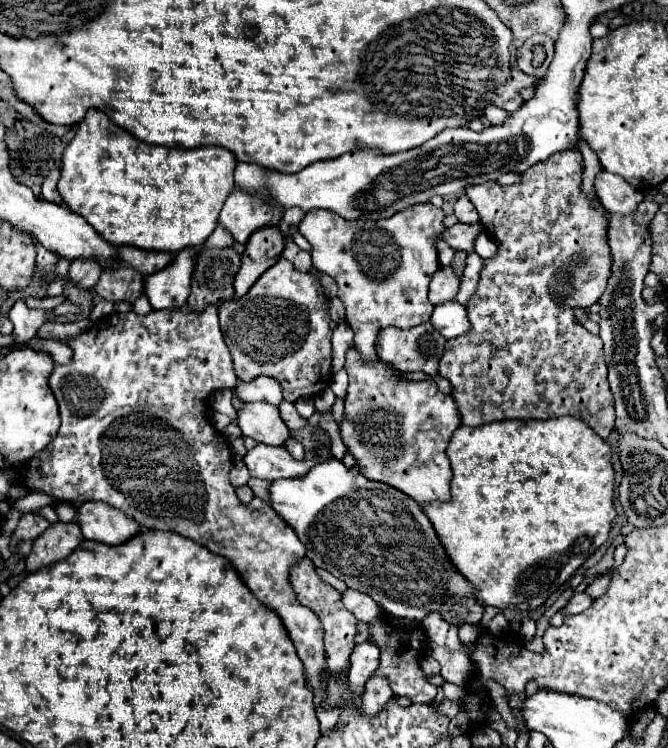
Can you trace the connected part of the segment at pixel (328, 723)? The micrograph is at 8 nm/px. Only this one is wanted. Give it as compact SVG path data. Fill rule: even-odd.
M315 710L315 712L319 718L319 724L321 724L321 732L327 732L329 728L333 728L341 714L341 710Z

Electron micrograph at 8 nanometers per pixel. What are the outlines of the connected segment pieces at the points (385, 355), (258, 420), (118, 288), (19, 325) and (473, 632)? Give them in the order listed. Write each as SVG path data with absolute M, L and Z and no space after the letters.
M425 322L421 326L415 326L411 330L401 330L401 328L385 328L377 336L377 356L381 362L389 364L393 370L399 372L425 372L427 376L437 374L439 358L443 356L445 348L445 338L431 326L431 322Z
M243 402L243 406L237 408L237 426L241 428L243 436L269 446L283 446L289 438L289 430L285 428L277 406L265 402Z
M119 264L119 270L105 270L101 274L95 292L109 302L133 302L137 296L143 296L143 276L135 268Z
M15 302L9 312L9 318L15 324L13 344L27 344L36 337L39 328L50 320L50 314L46 310L28 308L25 302Z
M463 624L459 627L458 635L460 640L464 644L471 644L476 641L479 636L479 633L476 626L473 626L471 624Z

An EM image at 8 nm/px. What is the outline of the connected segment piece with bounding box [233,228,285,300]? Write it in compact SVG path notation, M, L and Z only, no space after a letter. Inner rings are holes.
M261 228L257 234L253 234L247 244L245 244L245 252L243 252L243 262L241 268L235 276L235 294L233 300L245 296L249 292L249 288L257 282L257 278L269 270L283 252L285 240L279 234L277 228Z

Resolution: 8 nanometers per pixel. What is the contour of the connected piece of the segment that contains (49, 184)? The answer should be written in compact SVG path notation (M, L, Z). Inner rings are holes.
M53 168L53 170L45 176L45 180L43 180L43 184L41 184L43 198L49 200L49 202L57 202L57 204L63 202L61 196L59 196L59 192L57 192L57 180L59 180L59 174L61 174L59 168Z

